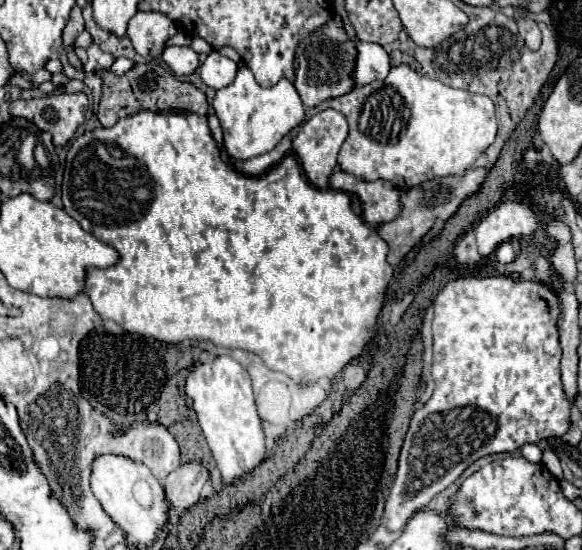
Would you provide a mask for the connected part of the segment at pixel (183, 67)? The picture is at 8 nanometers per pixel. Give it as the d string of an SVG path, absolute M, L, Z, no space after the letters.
M168 47L164 51L164 61L176 75L190 75L200 65L198 55L190 47Z

